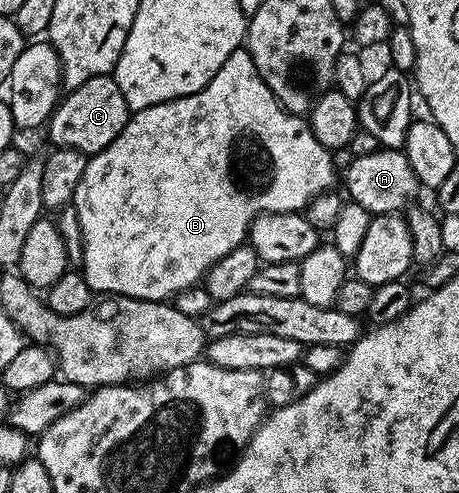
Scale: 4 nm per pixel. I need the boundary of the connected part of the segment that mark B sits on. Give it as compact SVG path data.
M248 49L231 52L231 56L227 56L227 64L215 72L213 79L202 90L136 111L123 132L119 132L119 136L115 136L107 148L86 161L83 180L79 180L79 188L75 188L71 204L79 212L79 224L83 227L83 264L80 269L87 284L93 291L105 296L142 298L148 302L163 302L196 287L218 260L246 241L249 225L257 219L258 214L301 212L318 194L332 191L335 186L333 181L339 178L339 170L333 167L333 158L330 150L315 140L312 125L304 117L289 113L277 102L271 88L267 88L259 76Z

